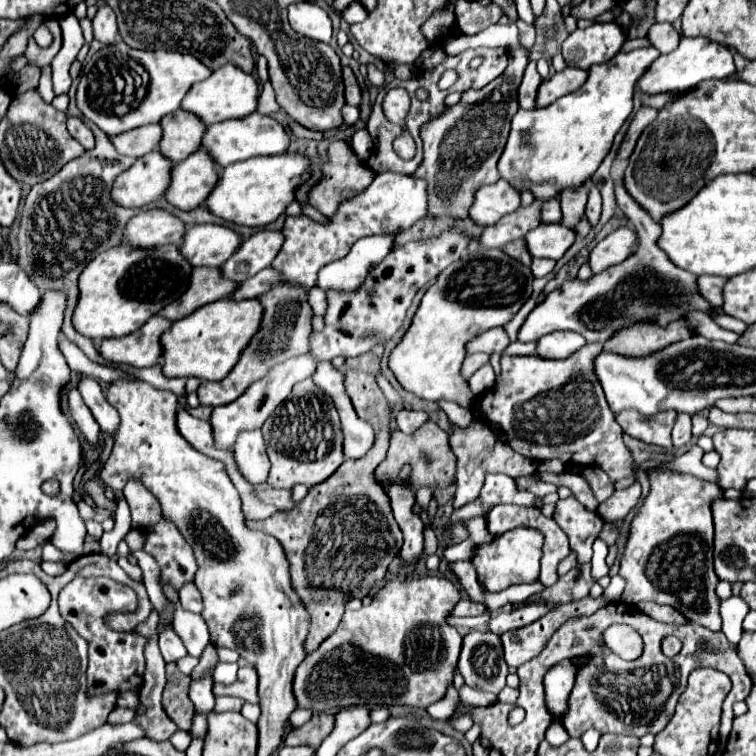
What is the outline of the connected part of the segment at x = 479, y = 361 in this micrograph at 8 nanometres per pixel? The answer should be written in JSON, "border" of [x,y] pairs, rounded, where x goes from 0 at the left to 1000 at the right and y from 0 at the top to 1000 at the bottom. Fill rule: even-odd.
{"border":[[[628,467],[628,470],[620,470],[615,472],[612,478],[612,485],[610,485],[610,496],[612,501],[620,501],[636,483],[642,483],[647,478],[647,470],[644,467]]]}

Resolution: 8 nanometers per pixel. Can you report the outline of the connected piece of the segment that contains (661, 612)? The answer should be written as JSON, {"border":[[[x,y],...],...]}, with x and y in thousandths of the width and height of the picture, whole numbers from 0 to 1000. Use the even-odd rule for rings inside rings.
{"border":[[[856,795],[856,798],[848,798],[848,808],[853,808],[856,813],[861,813],[864,819],[874,821],[874,824],[906,824],[909,819],[890,803],[885,800],[872,800],[872,798],[864,798],[864,795]]]}

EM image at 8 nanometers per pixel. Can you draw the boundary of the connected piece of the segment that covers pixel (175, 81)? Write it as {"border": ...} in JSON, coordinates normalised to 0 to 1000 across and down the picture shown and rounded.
{"border":[[[163,54],[128,67],[107,91],[102,115],[102,142],[142,179],[157,179],[187,165],[210,163],[216,152],[237,144],[245,123],[261,107],[279,99],[263,78],[237,67],[187,67],[168,62]]]}

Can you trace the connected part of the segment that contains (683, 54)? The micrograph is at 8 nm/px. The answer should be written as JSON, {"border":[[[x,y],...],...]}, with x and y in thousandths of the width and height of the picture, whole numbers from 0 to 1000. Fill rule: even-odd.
{"border":[[[903,49],[898,62],[882,73],[872,73],[866,83],[848,99],[843,110],[843,120],[853,126],[869,126],[869,123],[885,123],[885,120],[903,120],[925,107],[933,104],[962,104],[972,99],[972,83],[970,83],[970,70],[962,62],[951,62],[951,57],[940,57],[938,52],[930,49]]]}

